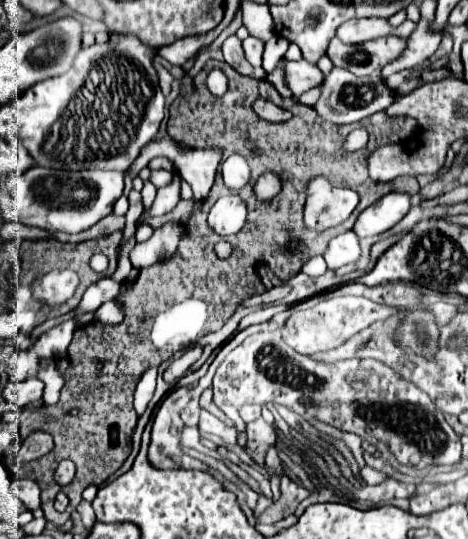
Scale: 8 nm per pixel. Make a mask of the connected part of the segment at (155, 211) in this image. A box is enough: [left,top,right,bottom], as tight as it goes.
[140,175,180,219]

